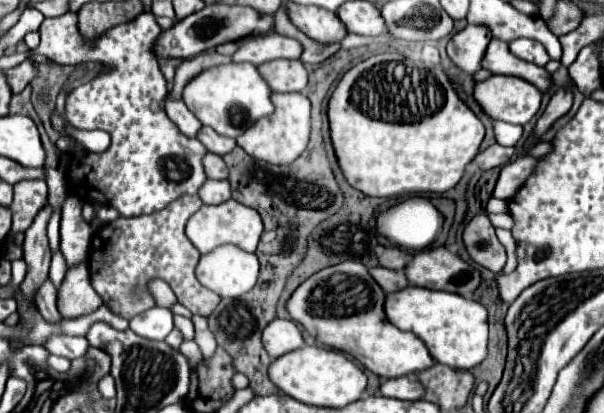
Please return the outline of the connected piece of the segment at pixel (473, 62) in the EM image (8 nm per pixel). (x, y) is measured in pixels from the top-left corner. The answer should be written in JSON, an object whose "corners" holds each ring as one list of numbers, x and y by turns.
{"corners":[[468,25,448,41,448,57,456,67,474,77,474,73,482,69,482,59,490,39,492,37,486,27]]}

